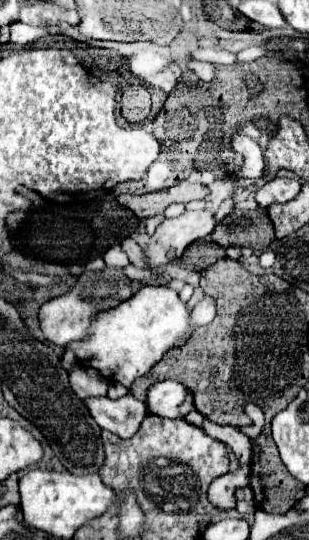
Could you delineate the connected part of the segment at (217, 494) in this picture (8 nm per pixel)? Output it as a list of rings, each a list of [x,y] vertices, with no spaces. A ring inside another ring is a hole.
[[[240,466],[236,472],[228,472],[222,478],[216,478],[208,488],[210,504],[220,510],[236,508],[234,490],[240,486],[248,486],[248,482],[250,482],[250,466]]]

